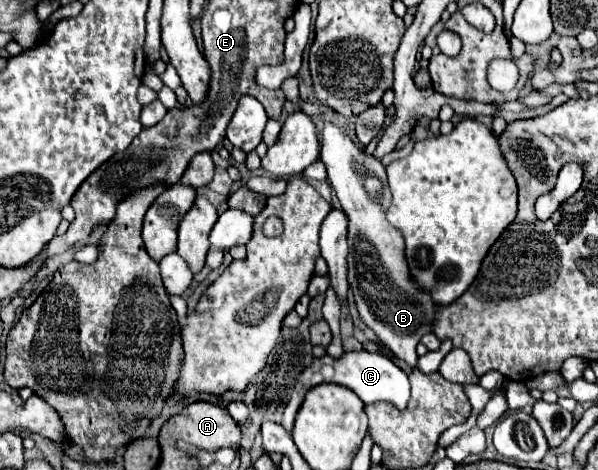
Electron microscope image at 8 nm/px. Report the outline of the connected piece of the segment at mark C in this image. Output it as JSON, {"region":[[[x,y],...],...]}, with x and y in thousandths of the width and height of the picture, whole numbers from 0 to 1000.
{"region":[[[575,747],[569,764],[559,764],[552,755],[542,755],[535,764],[525,764],[518,781],[508,785],[508,794],[502,798],[488,849],[475,870],[475,891],[472,891],[472,909],[485,921],[488,904],[492,904],[492,887],[495,874],[512,840],[515,828],[522,828],[525,819],[535,815],[565,815],[575,819],[582,828],[589,828],[609,857],[625,857],[625,853],[652,853],[659,857],[666,870],[676,870],[686,845],[686,815],[682,815],[682,798],[666,785],[649,760],[635,755],[635,751],[619,751],[619,747]]]}

